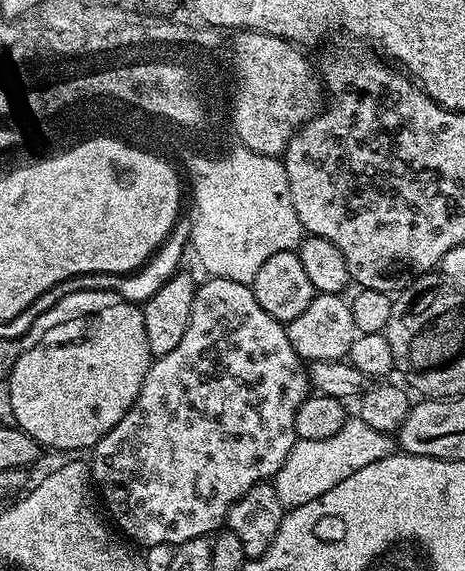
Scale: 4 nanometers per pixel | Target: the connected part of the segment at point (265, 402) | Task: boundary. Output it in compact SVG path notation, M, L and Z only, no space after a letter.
M211 276L203 281L203 284L201 281L194 289L192 318L188 322L188 330L184 330L184 338L180 338L172 354L159 356L151 363L148 374L140 386L140 394L134 399L124 418L120 418L120 422L116 422L116 426L112 426L112 430L104 434L104 438L100 438L100 442L92 449L94 455L92 480L100 493L104 508L106 503L105 511L108 516L110 511L109 519L127 541L135 545L142 544L143 549L161 544L177 546L192 538L209 537L219 531L226 523L226 515L230 507L241 496L248 494L252 486L269 481L280 470L280 466L284 466L296 439L296 410L300 410L300 406L312 392L307 365L298 357L296 350L292 350L292 342L288 342L283 321L272 318L272 314L268 314L268 310L264 310L264 306L256 302L253 287L219 276Z

